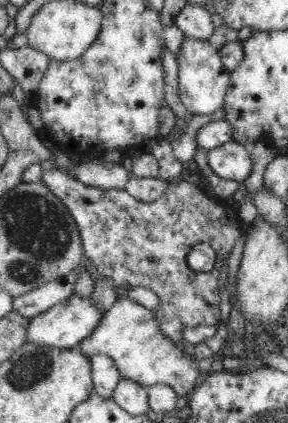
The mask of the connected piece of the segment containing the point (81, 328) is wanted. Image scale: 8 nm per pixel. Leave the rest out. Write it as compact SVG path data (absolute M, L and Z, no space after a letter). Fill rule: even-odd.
M73 294L63 302L53 306L53 308L30 319L26 342L56 346L57 348L77 348L78 344L93 332L103 315L104 311L97 310L97 307L90 302L90 297Z

